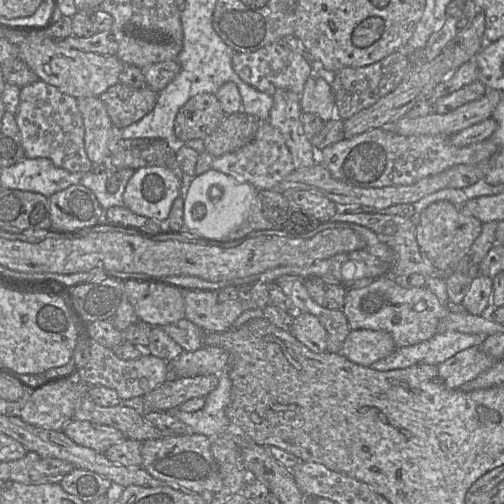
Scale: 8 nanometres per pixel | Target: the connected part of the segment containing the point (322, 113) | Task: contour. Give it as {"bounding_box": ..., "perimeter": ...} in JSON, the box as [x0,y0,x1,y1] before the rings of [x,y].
{"bounding_box":[300,72,335,122],"perimeter":[[[314,72],[307,79],[300,96],[302,112],[318,115],[324,122],[335,117],[332,87]]]}

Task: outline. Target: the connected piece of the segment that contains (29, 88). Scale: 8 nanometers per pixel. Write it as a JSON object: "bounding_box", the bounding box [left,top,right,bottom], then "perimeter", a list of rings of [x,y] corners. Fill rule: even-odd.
{"bounding_box":[15,80,92,172],"perimeter":[[[38,80],[21,88],[20,103],[15,116],[25,157],[47,158],[56,167],[69,172],[91,171],[92,163],[84,146],[84,123],[76,98],[62,93],[55,86]]]}

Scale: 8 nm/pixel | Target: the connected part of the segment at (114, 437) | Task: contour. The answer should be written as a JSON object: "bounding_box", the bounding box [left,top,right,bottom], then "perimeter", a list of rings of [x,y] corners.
{"bounding_box":[62,418,127,454],"perimeter":[[[73,418],[65,424],[62,432],[76,444],[91,448],[103,454],[112,445],[127,439],[120,430],[112,426]]]}

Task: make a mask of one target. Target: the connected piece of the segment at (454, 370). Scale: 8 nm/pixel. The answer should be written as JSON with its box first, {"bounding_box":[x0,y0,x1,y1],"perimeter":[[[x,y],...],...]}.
{"bounding_box":[437,346,497,389],"perimeter":[[[479,346],[469,347],[451,358],[447,359],[444,363],[437,366],[439,377],[446,387],[450,389],[459,389],[463,384],[475,379],[483,372],[493,367],[497,361],[485,354]]]}

